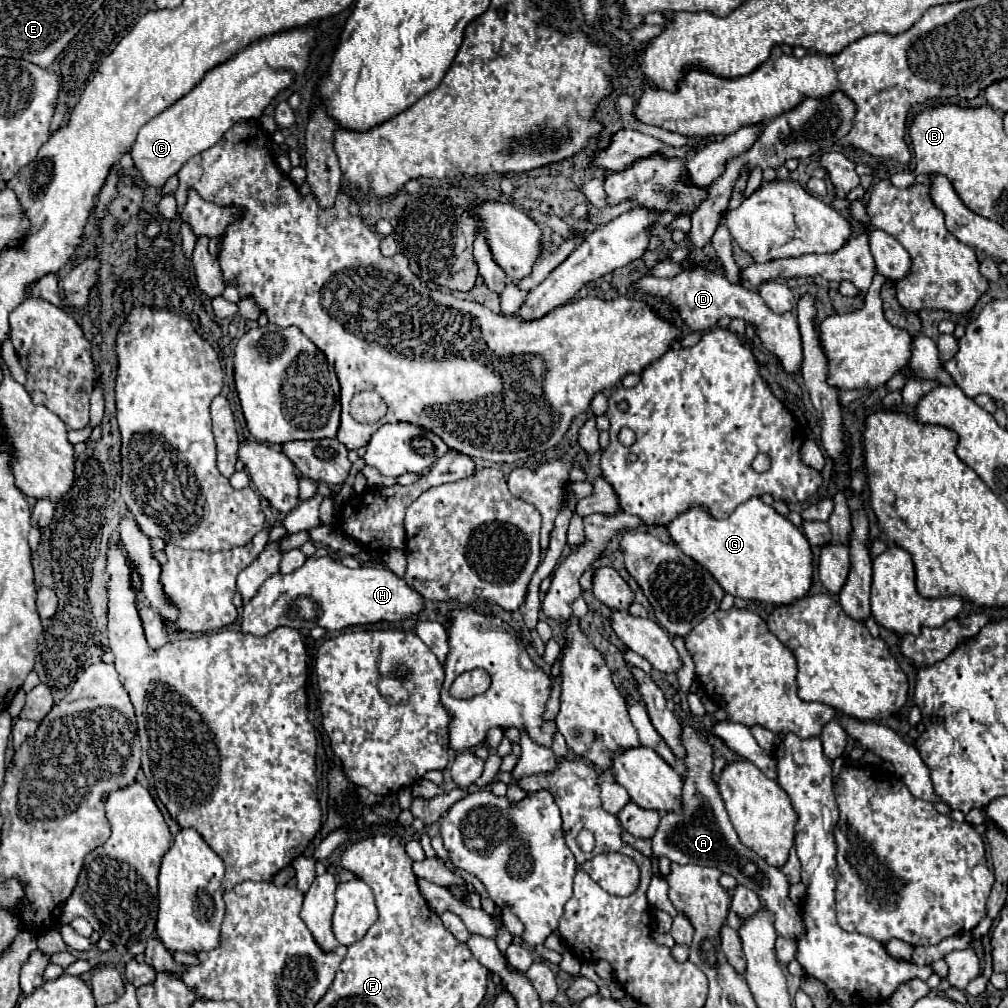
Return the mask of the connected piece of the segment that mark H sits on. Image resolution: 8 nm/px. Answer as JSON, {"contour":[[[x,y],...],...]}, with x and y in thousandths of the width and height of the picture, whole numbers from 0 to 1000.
{"contour":[[[306,553],[296,566],[288,570],[270,570],[258,582],[254,592],[242,596],[238,626],[254,632],[262,632],[278,620],[292,622],[296,626],[304,626],[304,622],[308,626],[313,620],[321,622],[323,626],[339,626],[349,620],[415,614],[421,602],[421,592],[399,572],[393,572],[387,564],[367,561],[345,564],[329,553]]]}

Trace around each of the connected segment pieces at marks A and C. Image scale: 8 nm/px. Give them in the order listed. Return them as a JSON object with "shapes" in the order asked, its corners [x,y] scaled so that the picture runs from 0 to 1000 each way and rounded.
{"shapes":[[[[677,717],[675,725],[677,739],[681,749],[677,751],[679,765],[677,765],[677,797],[675,805],[657,807],[655,818],[647,830],[647,844],[651,850],[663,850],[667,856],[673,858],[696,858],[696,860],[710,860],[712,864],[730,870],[730,874],[738,880],[750,884],[750,888],[758,894],[760,902],[764,902],[770,910],[768,920],[774,930],[792,932],[798,924],[794,902],[782,892],[782,872],[772,862],[762,858],[754,852],[746,842],[734,836],[722,807],[718,803],[718,795],[706,771],[708,767],[708,743],[706,739],[696,733],[696,729],[683,717]]],[[[298,27],[258,39],[256,43],[240,49],[232,59],[206,70],[187,94],[149,118],[129,146],[133,166],[143,184],[159,188],[188,156],[214,144],[236,118],[260,116],[272,94],[286,86],[292,74],[304,68],[312,37],[313,33],[310,29]]]]}

